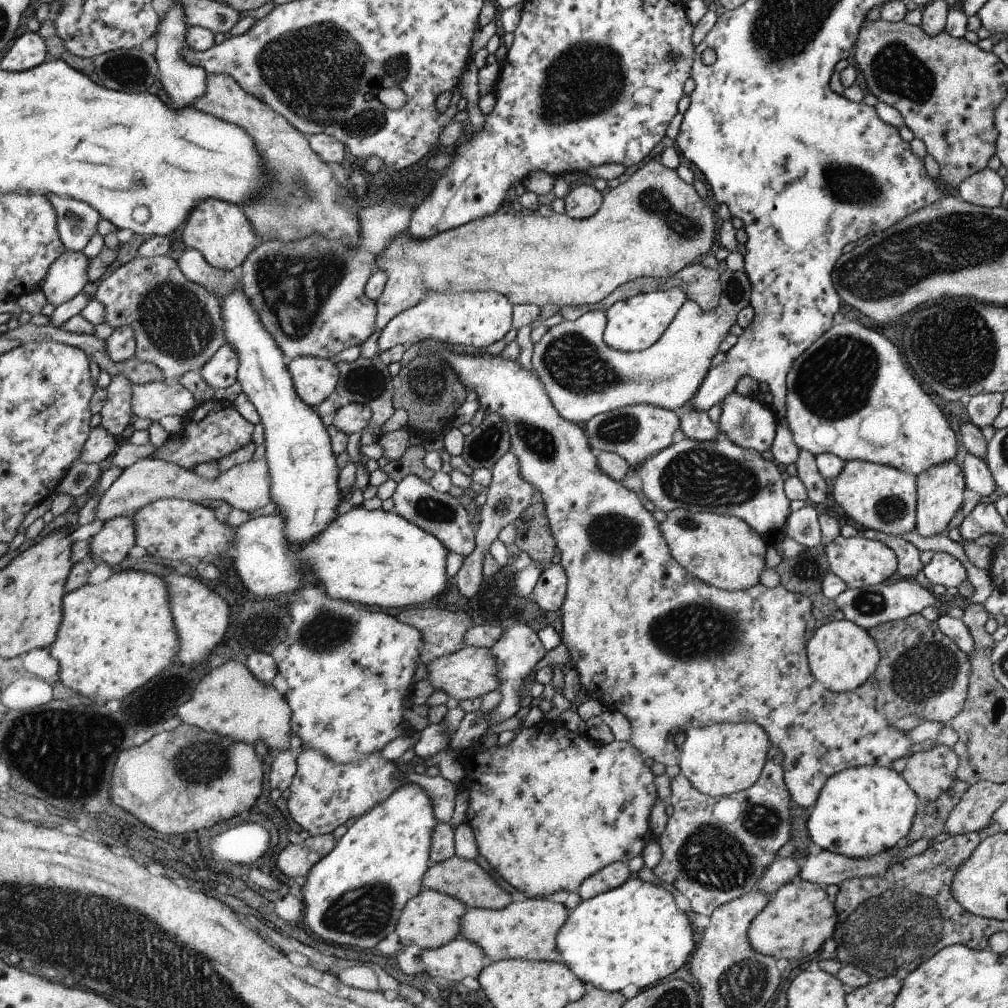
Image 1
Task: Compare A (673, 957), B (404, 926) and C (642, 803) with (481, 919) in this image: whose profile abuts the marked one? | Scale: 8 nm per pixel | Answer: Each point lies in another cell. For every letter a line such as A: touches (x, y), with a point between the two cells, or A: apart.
A: touches (556, 937)
B: touches (462, 921)
C: touches (527, 897)

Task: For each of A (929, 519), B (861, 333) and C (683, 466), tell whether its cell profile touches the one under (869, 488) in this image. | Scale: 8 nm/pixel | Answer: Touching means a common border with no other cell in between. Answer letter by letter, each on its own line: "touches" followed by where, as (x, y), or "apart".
A: touches (916, 502)
B: touches (882, 464)
C: apart

